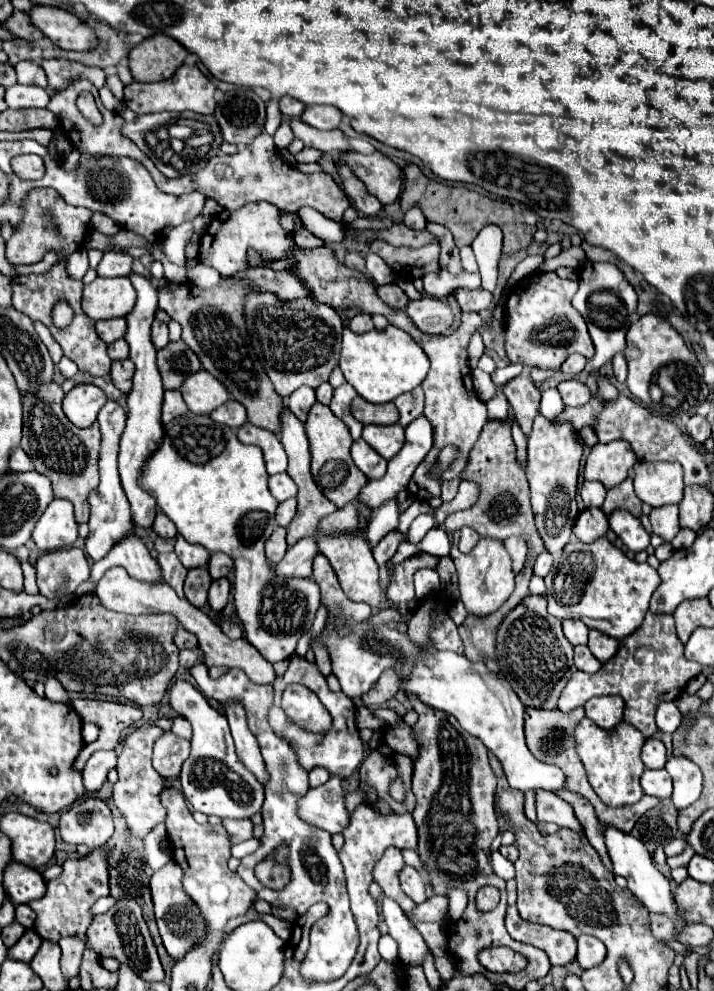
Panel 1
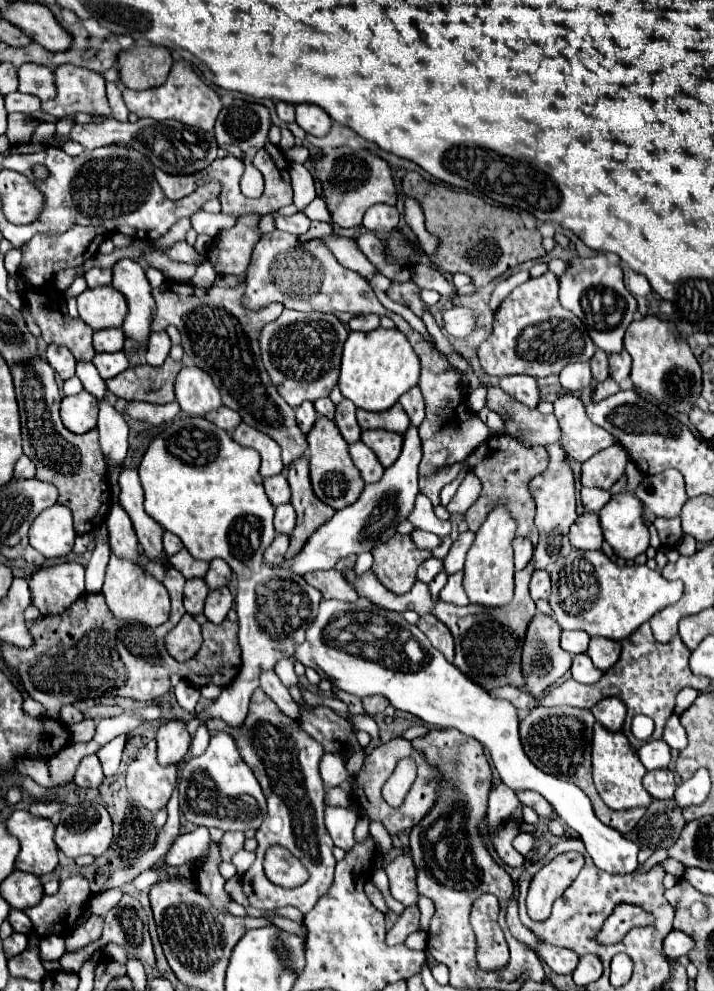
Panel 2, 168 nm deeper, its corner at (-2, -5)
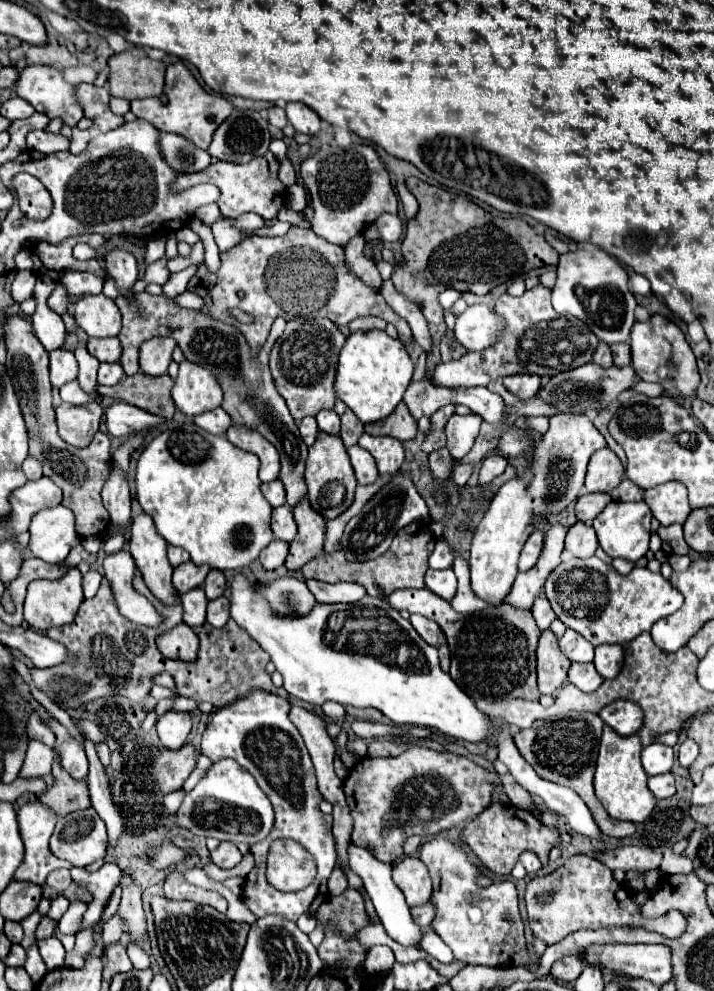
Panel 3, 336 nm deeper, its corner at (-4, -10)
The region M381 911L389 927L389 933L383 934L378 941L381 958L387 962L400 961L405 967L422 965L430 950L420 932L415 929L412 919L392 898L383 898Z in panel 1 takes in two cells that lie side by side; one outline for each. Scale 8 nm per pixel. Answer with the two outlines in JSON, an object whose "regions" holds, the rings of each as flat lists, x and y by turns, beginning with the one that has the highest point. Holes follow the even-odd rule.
{"regions":[[[383,898,381,911,385,918,384,922,389,927,388,934,398,945,398,961,405,967,422,965,424,957,430,950,420,932,415,929,412,919,392,898]],[[383,934,380,937,378,951,383,960,394,963,398,961,398,945,394,942,390,934]]]}

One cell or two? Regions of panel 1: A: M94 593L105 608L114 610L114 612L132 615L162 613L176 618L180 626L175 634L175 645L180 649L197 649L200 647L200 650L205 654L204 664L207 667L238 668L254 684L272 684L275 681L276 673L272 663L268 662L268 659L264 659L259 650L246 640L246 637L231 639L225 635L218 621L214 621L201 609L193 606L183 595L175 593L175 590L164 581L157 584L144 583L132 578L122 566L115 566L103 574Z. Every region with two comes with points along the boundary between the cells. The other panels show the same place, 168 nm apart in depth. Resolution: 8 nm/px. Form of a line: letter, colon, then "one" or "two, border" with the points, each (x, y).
A: two, border (180, 624), (196, 637), (199, 646)

